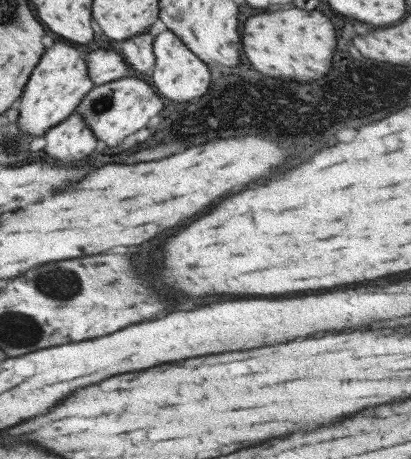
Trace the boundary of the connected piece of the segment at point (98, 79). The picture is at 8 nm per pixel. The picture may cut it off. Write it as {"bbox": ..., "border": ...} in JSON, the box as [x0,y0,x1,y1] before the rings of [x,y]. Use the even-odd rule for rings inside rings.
{"bbox":[85,50,129,86],"border":[[[95,50],[85,56],[87,76],[94,86],[125,77],[129,65],[112,50]]]}

